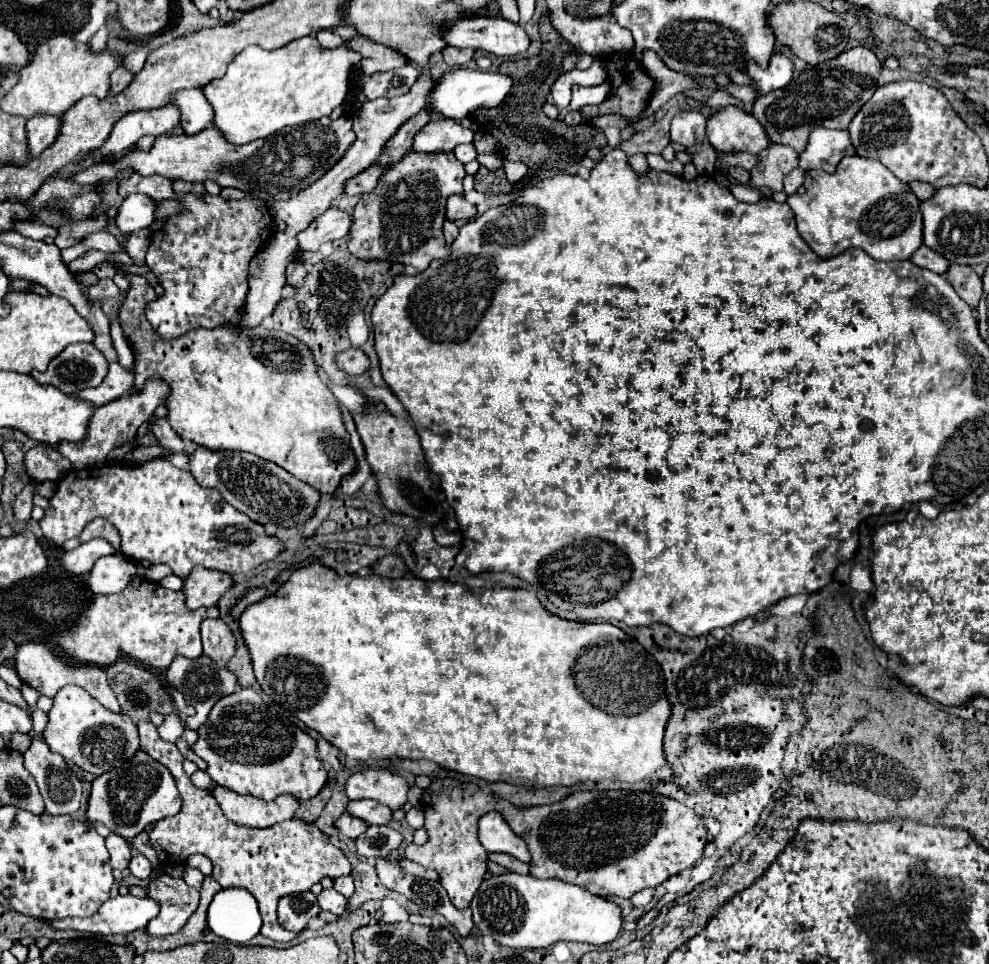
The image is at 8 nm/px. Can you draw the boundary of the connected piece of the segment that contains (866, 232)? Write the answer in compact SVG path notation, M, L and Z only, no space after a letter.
M857 155L843 157L835 173L825 173L821 169L807 171L803 187L805 187L805 193L789 195L787 205L791 207L795 215L799 235L819 257L835 257L843 253L845 249L859 247L877 261L903 261L903 259L909 259L911 253L915 253L915 249L923 245L923 239L921 239L923 221L919 217L919 199L913 193L909 193L907 185L899 181L879 161L867 161Z

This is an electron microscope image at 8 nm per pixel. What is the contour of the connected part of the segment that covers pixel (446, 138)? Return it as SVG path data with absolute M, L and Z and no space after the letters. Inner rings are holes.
M429 121L413 139L413 149L421 153L453 151L461 143L473 143L473 131L457 121Z

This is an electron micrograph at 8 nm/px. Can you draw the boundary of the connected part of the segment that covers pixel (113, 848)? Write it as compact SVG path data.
M111 833L107 837L107 849L111 853L111 867L113 869L127 869L131 861L131 845L123 841L123 837Z

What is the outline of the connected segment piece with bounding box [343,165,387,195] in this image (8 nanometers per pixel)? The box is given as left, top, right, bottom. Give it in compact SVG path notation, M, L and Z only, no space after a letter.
M371 165L371 167L363 169L361 173L357 173L355 177L351 177L351 179L345 183L343 193L345 193L345 195L363 195L363 193L375 189L379 177L381 177L385 171L387 171L387 169L383 169L383 167L379 167L379 165Z

